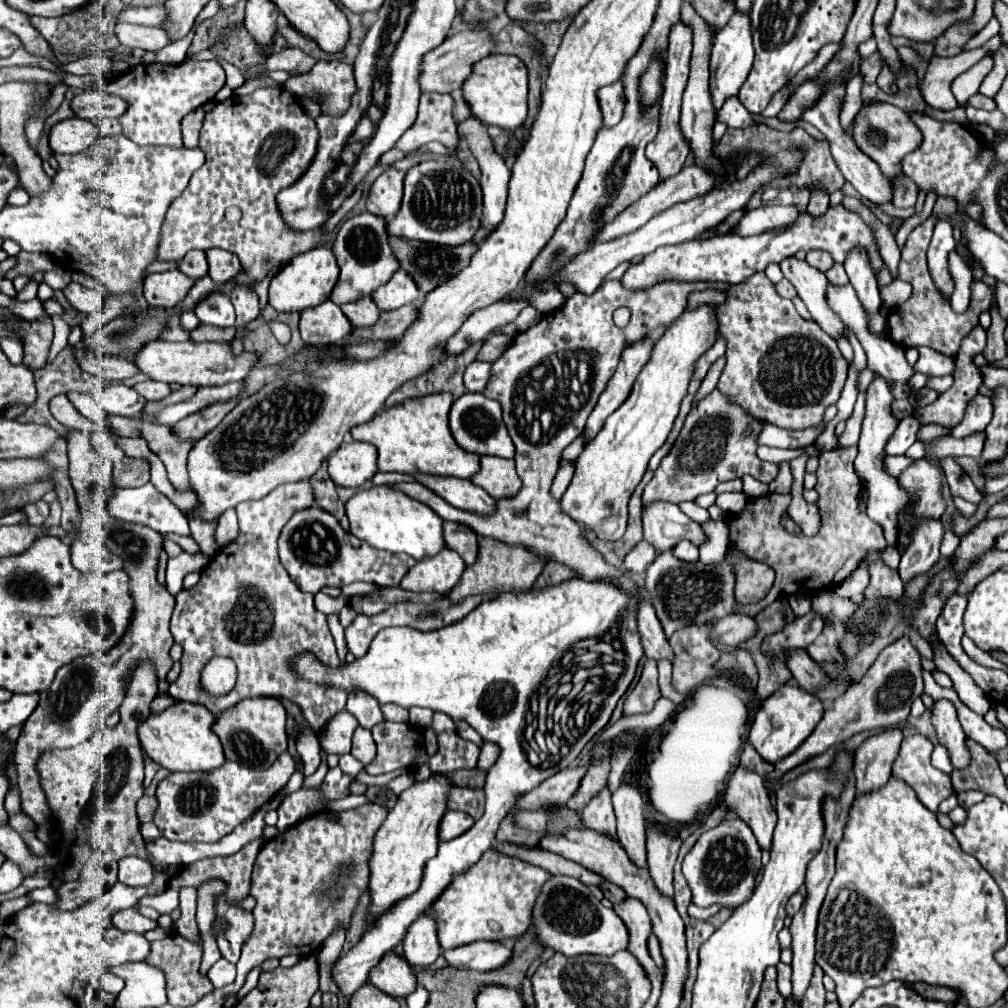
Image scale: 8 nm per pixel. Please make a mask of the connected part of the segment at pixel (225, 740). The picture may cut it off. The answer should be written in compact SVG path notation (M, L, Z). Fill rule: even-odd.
M245 698L233 708L225 710L213 730L219 736L227 760L235 760L239 764L247 764L253 770L269 768L281 752L287 750L287 732L285 732L287 712L283 704L275 698Z

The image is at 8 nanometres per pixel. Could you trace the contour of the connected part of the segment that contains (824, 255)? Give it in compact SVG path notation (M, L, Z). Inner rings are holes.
M807 252L807 258L811 266L819 268L821 272L827 272L833 266L833 258L829 256L829 252Z

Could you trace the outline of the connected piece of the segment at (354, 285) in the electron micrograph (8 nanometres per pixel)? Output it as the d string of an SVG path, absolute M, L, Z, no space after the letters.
M369 212L357 214L343 222L343 226L339 228L337 238L333 242L333 254L337 258L341 274L331 292L331 300L339 306L359 300L361 296L371 296L379 286L387 284L391 280L391 276L399 270L399 262L393 256L393 250L387 242L385 220L381 220L379 216L373 216Z

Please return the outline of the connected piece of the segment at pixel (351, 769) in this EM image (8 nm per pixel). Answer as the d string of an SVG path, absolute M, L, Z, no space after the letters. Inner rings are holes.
M345 754L345 756L339 758L339 768L343 770L343 774L347 774L351 778L357 778L357 774L363 770L363 764L355 756Z

